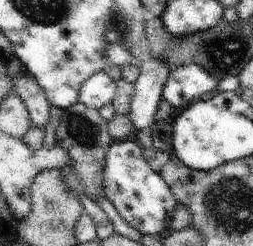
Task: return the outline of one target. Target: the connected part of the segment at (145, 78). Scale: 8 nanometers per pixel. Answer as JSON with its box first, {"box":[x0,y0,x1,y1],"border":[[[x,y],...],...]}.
{"box":[128,58,172,134],"border":[[[146,58],[141,62],[141,72],[135,81],[128,120],[137,134],[149,129],[157,121],[156,111],[163,99],[163,86],[172,69],[166,63]]]}

